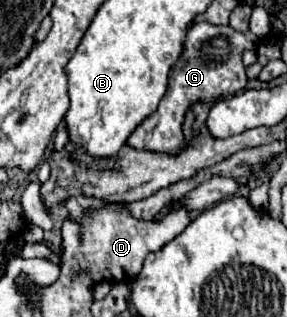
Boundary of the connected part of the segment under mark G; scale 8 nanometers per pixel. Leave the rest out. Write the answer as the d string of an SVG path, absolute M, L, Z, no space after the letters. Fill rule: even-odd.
M195 23L183 43L183 51L177 63L171 67L167 93L163 95L157 111L139 123L139 127L129 135L127 145L133 149L145 149L153 153L177 155L185 149L183 121L193 103L209 103L213 99L229 97L237 91L243 91L247 85L245 65L241 53L245 49L255 49L257 37L251 33L237 33L231 27L213 27L211 23Z

